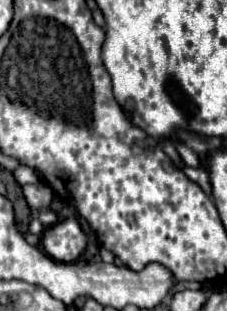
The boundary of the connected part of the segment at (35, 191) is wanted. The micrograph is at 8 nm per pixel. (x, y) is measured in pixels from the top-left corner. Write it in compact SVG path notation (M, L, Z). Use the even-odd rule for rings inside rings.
M45 182L23 186L23 194L25 194L29 206L35 210L47 210L51 204L51 188Z

